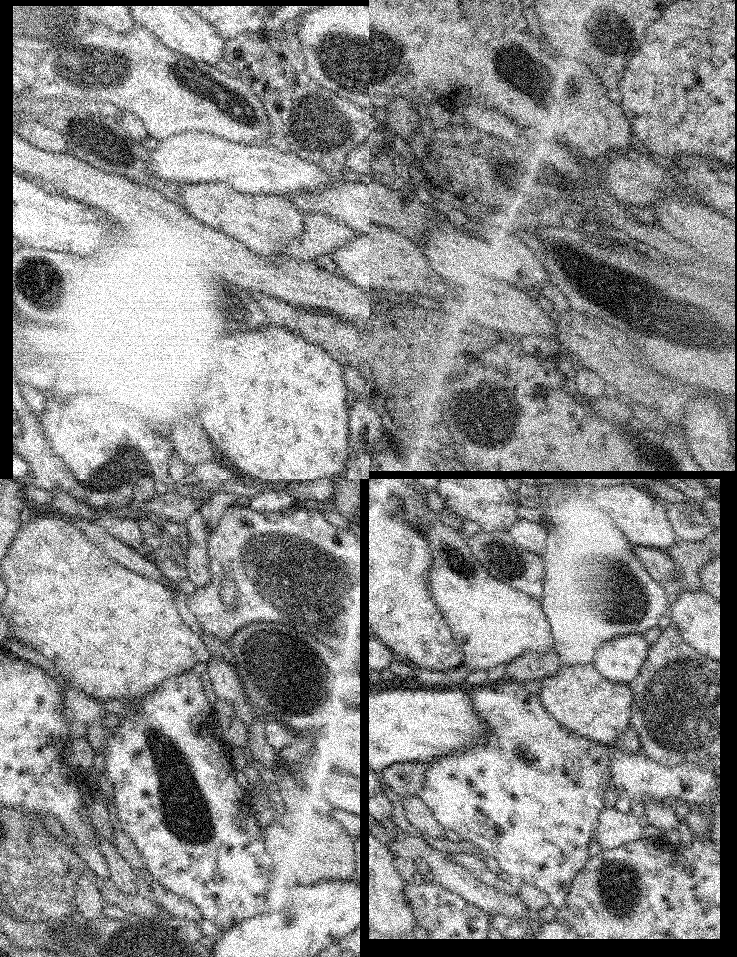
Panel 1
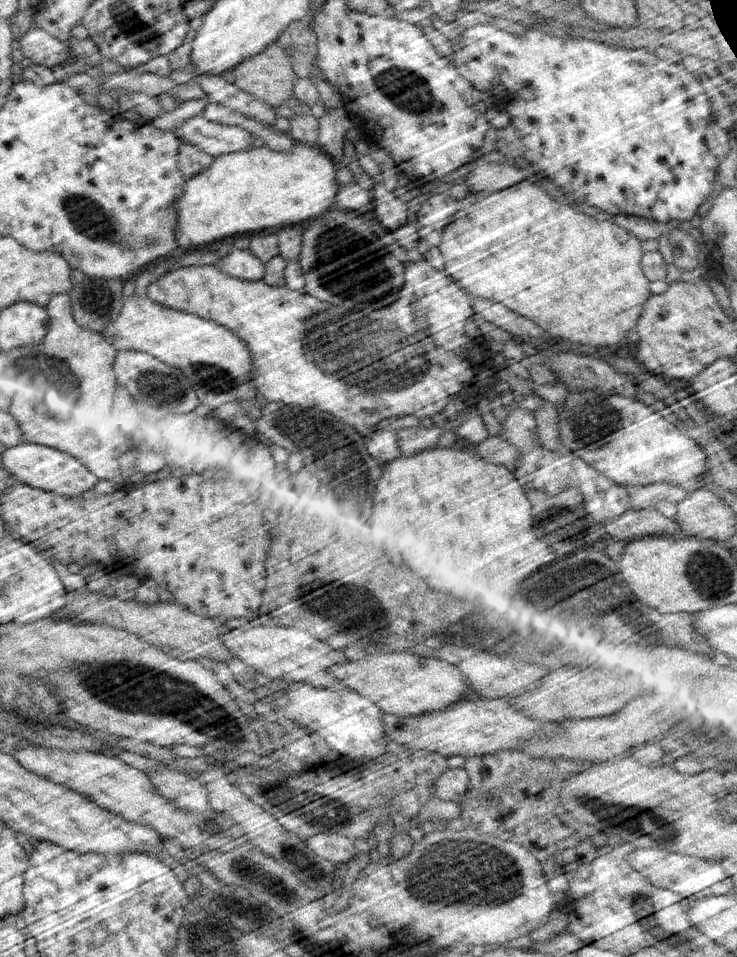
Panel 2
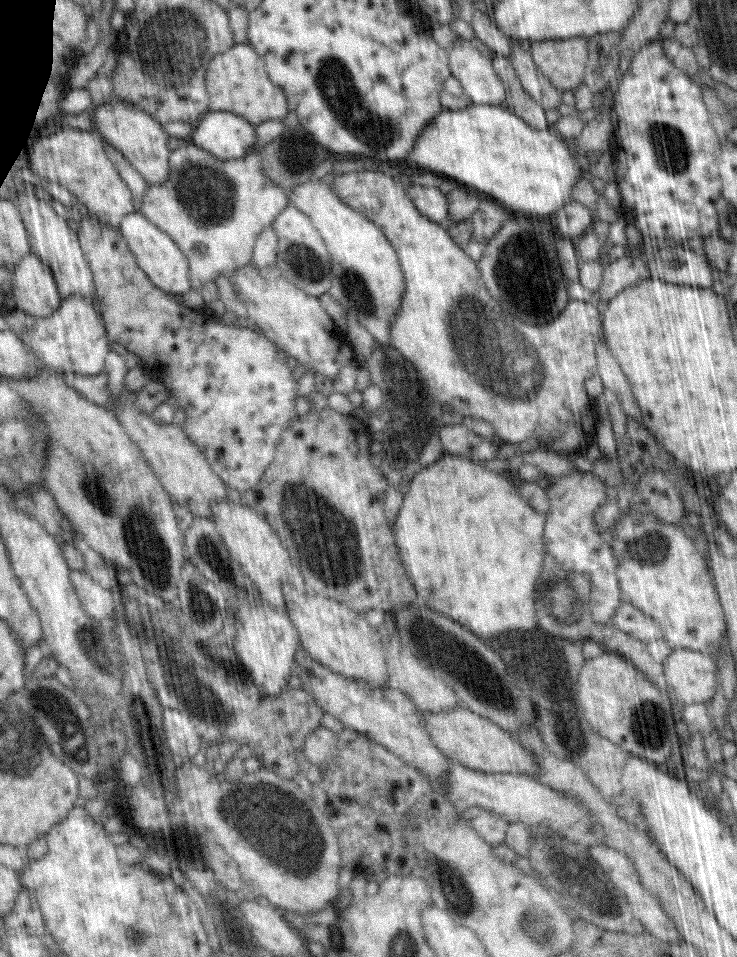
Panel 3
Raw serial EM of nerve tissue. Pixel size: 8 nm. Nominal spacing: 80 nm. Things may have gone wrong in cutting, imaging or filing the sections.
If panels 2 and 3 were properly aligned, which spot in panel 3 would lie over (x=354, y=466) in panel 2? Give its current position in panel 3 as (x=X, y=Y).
(x=417, y=435)

